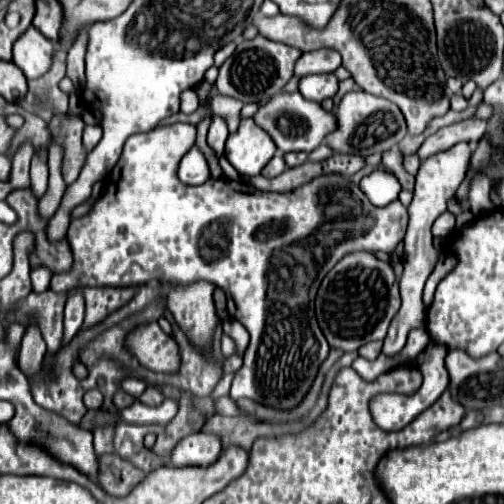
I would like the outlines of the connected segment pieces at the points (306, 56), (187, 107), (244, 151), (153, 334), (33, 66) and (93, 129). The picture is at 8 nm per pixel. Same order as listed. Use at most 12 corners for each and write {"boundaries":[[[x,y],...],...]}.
{"boundaries":[[[332,49],[302,53],[294,75],[334,73],[340,53]],[[193,89],[180,96],[180,111],[190,115],[199,107]],[[252,119],[226,141],[226,159],[244,177],[260,175],[274,141]],[[158,323],[128,335],[138,361],[172,373],[180,365],[178,345]],[[34,27],[14,43],[28,81],[52,67],[54,43]],[[84,127],[84,145],[94,149],[102,139],[102,127]]]}

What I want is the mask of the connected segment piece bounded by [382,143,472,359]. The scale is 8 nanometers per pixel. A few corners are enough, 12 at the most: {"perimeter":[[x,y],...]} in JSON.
{"perimeter":[[468,143],[420,163],[404,237],[402,307],[382,353],[426,323],[422,289],[440,251],[432,223],[464,181]]}

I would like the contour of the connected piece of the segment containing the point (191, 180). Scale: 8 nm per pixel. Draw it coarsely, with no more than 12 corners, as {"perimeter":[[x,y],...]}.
{"perimeter":[[194,145],[180,161],[178,179],[202,185],[210,177],[204,153]]}

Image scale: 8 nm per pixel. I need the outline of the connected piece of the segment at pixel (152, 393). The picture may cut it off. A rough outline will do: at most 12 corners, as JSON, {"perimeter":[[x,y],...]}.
{"perimeter":[[149,386],[138,397],[144,405],[158,406],[165,397],[160,389]]}

